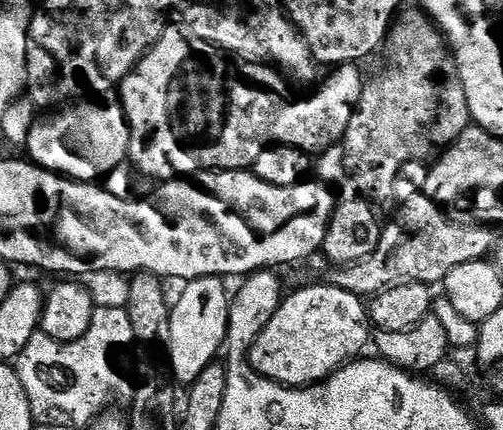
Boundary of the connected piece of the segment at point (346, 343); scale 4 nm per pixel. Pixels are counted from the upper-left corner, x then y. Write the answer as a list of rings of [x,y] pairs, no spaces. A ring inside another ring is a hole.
[[[309,285],[286,296],[271,323],[255,339],[249,352],[248,368],[291,389],[324,383],[343,365],[362,356],[361,348],[371,341],[371,322],[367,305],[337,285]]]

